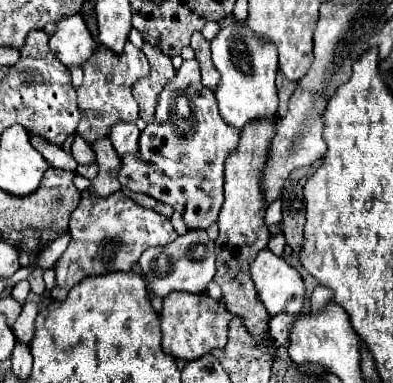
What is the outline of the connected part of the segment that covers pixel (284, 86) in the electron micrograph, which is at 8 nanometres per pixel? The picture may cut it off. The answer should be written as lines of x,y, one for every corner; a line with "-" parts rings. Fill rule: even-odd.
279,72
279,74
277,74
277,92
279,92
279,110
277,110
277,116
279,116
279,118
285,116
285,112
287,112
287,102
289,102
289,98
291,98
293,90
295,90
295,82
289,82
289,80
283,78
283,74

